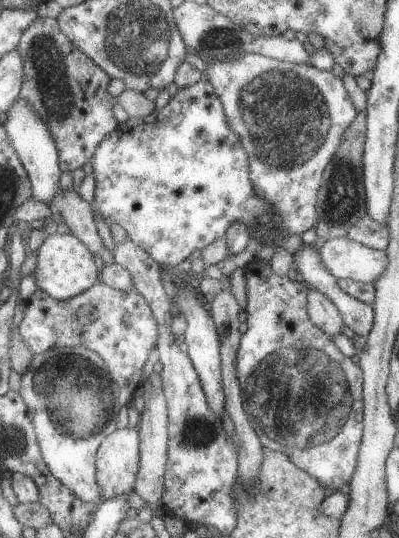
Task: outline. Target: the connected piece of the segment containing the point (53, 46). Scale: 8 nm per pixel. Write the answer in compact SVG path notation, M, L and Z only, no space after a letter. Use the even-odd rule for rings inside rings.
M39 16L23 34L18 50L26 61L26 80L20 97L35 105L51 127L58 142L62 171L83 167L92 161L101 141L120 124L113 115L113 97L107 91L112 77L67 37L57 18Z

